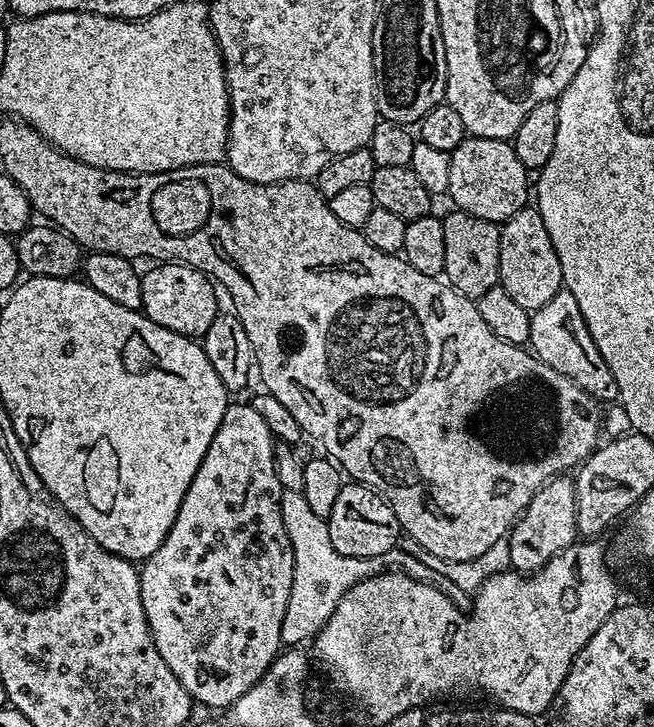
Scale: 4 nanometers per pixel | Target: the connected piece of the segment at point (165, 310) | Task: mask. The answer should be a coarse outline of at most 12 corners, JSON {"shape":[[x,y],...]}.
{"shape":[[188,264],[140,280],[140,308],[166,330],[202,338],[217,289]]}

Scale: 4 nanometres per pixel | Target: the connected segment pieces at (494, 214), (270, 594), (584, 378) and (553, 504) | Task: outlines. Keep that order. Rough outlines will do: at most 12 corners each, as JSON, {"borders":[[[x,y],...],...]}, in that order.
{"borders":[[[469,135],[450,153],[459,211],[503,222],[529,203],[509,141]],[[229,403],[139,569],[154,646],[227,709],[281,651],[274,437]],[[561,290],[531,313],[528,344],[593,400],[617,399],[574,302]],[[571,475],[545,480],[507,533],[511,567],[537,572],[577,536]]]}

